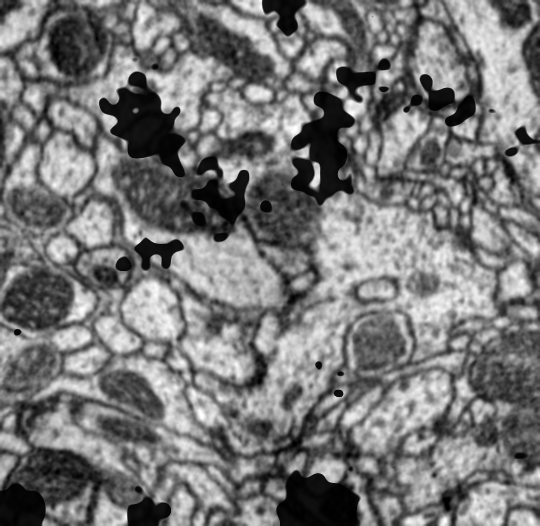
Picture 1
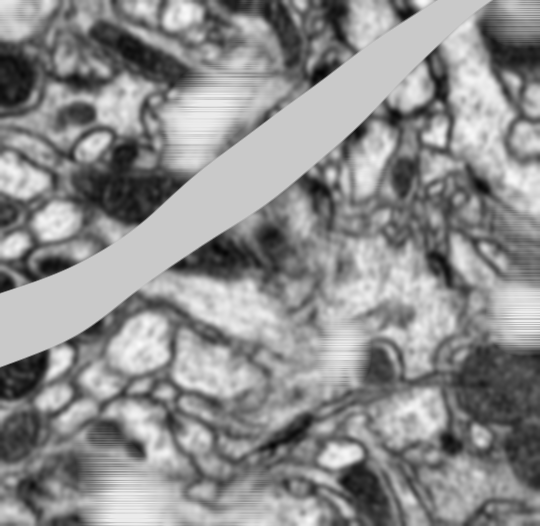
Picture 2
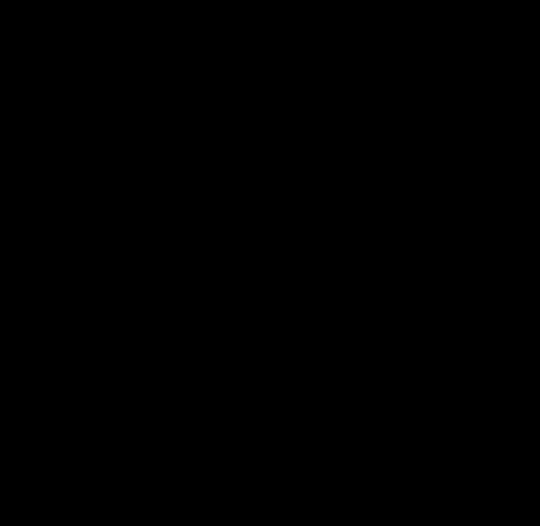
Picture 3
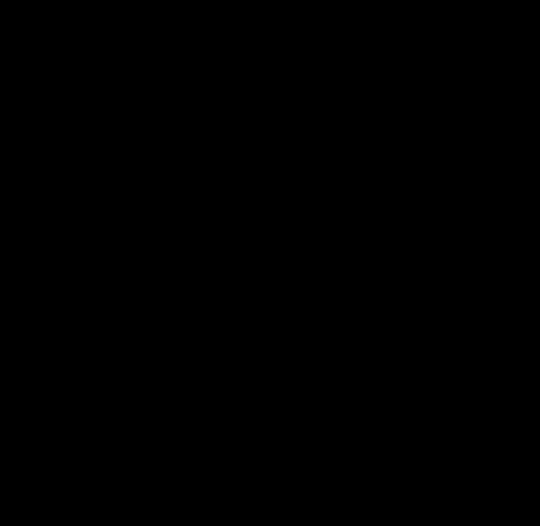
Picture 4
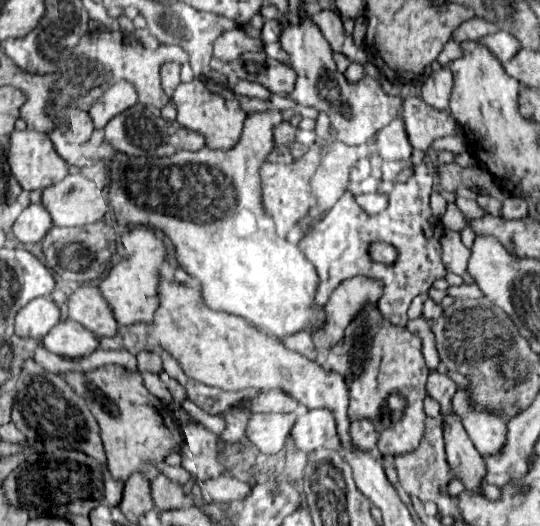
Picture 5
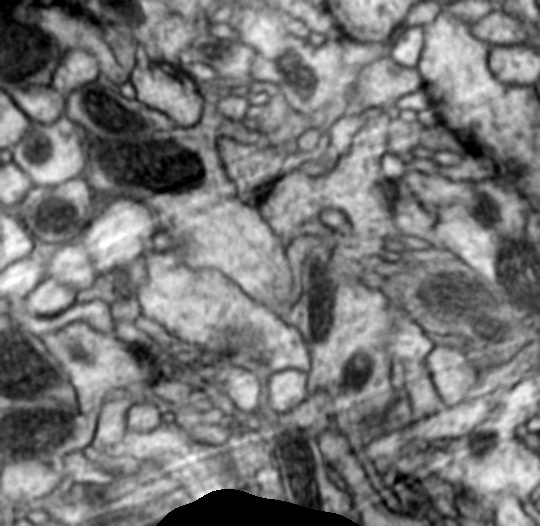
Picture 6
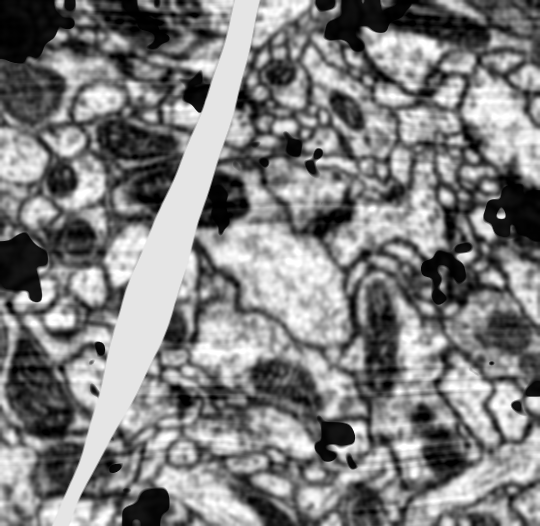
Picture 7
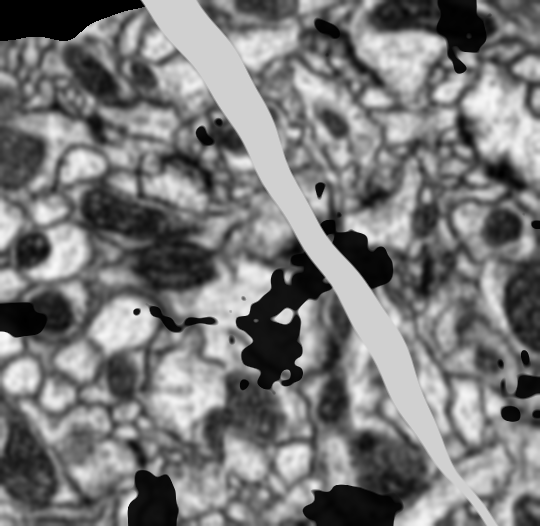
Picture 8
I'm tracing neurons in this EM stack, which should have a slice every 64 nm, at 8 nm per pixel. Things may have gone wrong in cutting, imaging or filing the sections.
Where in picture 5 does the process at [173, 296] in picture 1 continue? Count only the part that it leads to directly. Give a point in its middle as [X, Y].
[136, 291]

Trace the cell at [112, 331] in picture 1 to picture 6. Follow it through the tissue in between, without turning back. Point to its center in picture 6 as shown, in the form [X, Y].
[71, 266]

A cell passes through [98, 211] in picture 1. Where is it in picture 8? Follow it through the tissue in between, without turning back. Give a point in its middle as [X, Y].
[63, 251]

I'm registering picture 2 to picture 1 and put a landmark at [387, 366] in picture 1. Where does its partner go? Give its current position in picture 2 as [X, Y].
[385, 383]

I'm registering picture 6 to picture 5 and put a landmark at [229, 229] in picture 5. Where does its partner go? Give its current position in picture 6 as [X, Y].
[197, 195]

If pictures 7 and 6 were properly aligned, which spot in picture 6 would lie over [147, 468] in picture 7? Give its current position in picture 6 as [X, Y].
[107, 429]

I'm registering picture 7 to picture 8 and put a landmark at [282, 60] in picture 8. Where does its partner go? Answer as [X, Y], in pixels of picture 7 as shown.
[307, 19]

